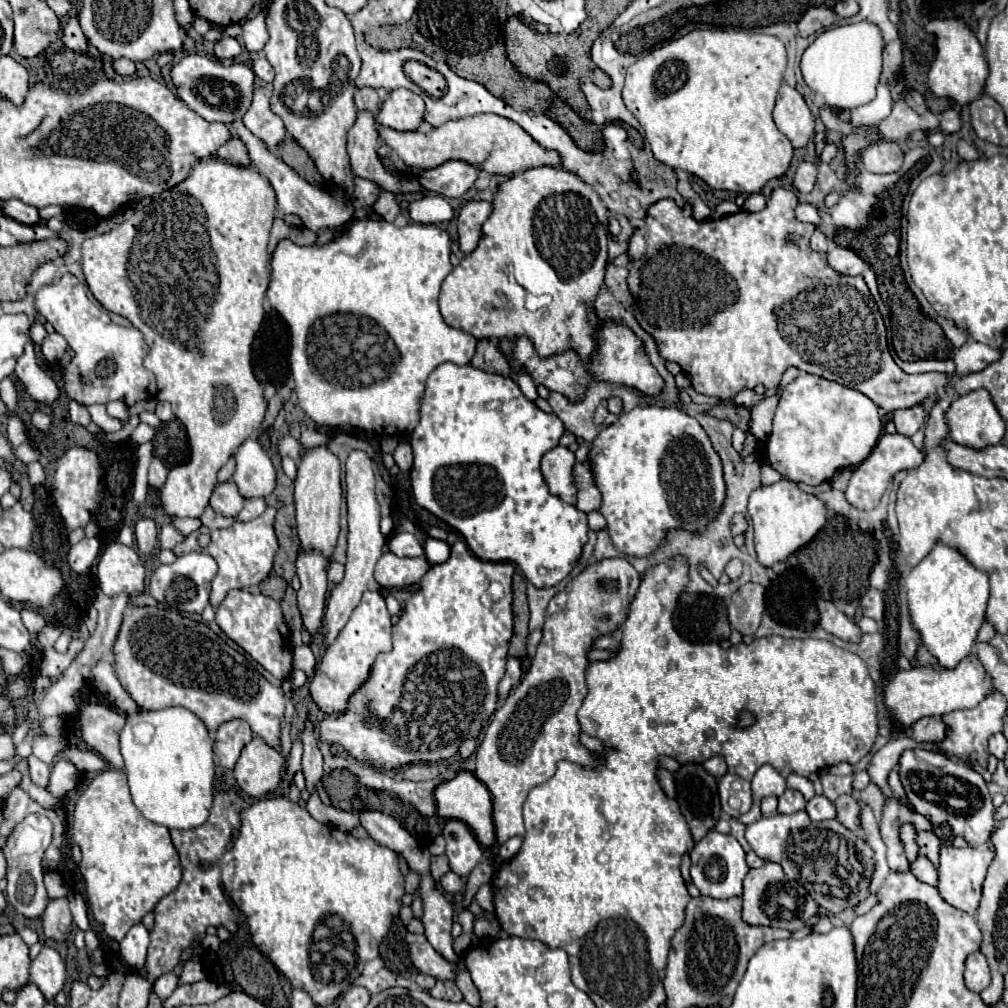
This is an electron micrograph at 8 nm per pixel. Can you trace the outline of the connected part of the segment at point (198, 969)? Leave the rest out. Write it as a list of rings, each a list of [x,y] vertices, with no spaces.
[[[190,960],[186,962],[182,974],[180,974],[180,984],[186,984],[186,982],[198,982],[198,980],[204,980],[206,974],[202,970],[202,964],[196,962],[196,960]]]

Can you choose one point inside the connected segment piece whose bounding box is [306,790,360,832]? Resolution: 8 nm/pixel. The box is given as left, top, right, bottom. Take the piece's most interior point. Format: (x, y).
(339, 819)

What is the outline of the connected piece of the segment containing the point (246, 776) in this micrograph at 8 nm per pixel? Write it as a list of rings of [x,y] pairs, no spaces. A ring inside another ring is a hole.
[[[254,736],[242,750],[242,756],[234,768],[234,778],[248,796],[258,798],[280,786],[282,764],[284,758],[280,750],[266,744],[260,736]]]

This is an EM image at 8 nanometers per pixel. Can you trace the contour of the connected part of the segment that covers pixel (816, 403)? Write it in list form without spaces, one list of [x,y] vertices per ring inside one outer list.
[[[800,372],[800,376],[780,392],[780,402],[774,414],[772,434],[766,440],[766,456],[768,456],[768,464],[782,478],[816,486],[822,482],[830,482],[832,476],[842,468],[858,466],[872,452],[880,434],[882,434],[882,422],[878,416],[878,406],[868,396],[848,386],[830,382],[826,378]]]

